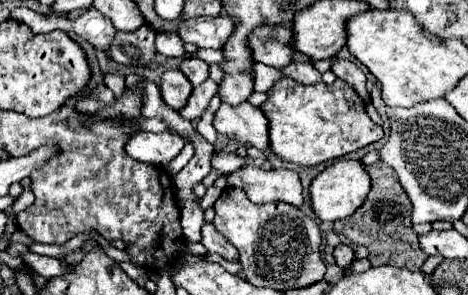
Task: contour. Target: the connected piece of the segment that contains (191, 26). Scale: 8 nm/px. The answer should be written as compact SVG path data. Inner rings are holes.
M230 16L218 18L194 18L186 20L178 30L178 36L184 42L196 44L198 48L222 48L228 36L234 30L234 22Z

